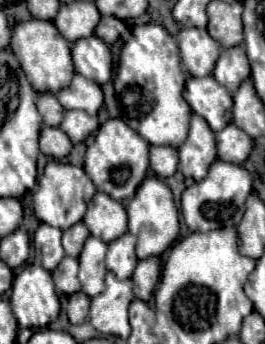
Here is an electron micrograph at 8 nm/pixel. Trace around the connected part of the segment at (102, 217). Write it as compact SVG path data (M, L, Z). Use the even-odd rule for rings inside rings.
M97 192L93 196L83 222L93 236L97 236L105 242L111 242L117 236L123 236L127 232L125 206L117 200L113 200L105 192Z

